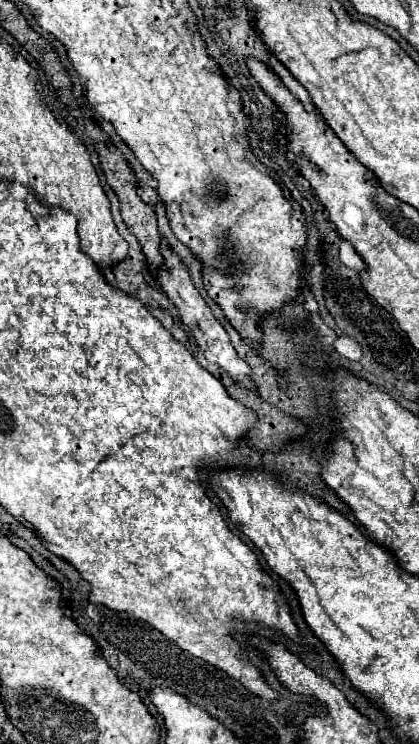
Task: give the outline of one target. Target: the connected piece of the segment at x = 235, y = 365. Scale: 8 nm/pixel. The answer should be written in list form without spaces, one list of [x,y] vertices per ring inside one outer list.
[[[162,236],[162,240],[160,240],[160,254],[162,254],[164,262],[154,270],[154,272],[156,272],[156,280],[158,280],[158,284],[162,286],[162,290],[166,292],[166,296],[168,296],[168,298],[174,302],[174,306],[180,310],[182,322],[192,330],[192,334],[194,334],[198,346],[204,350],[206,360],[212,362],[212,364],[218,364],[220,368],[224,368],[224,370],[226,370],[236,382],[240,382],[242,386],[256,390],[254,382],[250,380],[250,368],[248,368],[248,364],[246,364],[242,358],[238,358],[236,350],[234,350],[232,344],[230,344],[230,336],[226,334],[226,330],[222,328],[222,324],[214,318],[212,310],[208,308],[208,304],[206,304],[204,298],[200,296],[200,292],[194,288],[194,282],[192,282],[192,276],[190,276],[188,266],[186,266],[184,260],[168,246],[168,242],[166,242],[164,236]]]

